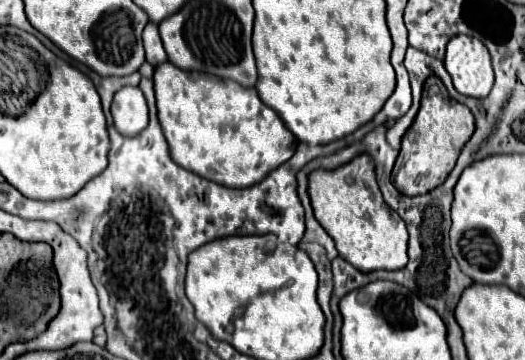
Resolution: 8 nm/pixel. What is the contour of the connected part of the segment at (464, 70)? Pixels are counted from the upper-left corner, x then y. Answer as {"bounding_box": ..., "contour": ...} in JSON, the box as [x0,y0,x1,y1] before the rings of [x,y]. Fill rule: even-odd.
{"bounding_box":[445,36,493,98],"contour":[[[453,36],[447,44],[447,54],[445,54],[445,68],[453,78],[453,86],[459,94],[463,96],[473,96],[473,98],[483,98],[491,92],[493,88],[493,68],[491,68],[491,56],[489,50],[483,46],[481,40],[473,36]]]}

